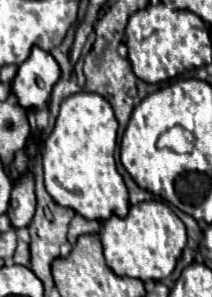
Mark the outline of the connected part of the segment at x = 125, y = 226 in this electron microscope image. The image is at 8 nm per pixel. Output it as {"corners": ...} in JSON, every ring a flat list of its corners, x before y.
{"corners":[[143,201,129,209,125,219,111,217,103,223,101,243,109,269,119,277,131,277,141,281,159,281,173,273,177,259,187,243,183,221,161,201]]}

